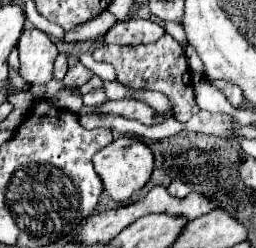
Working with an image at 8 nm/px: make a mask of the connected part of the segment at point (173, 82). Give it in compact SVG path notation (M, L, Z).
M164 35L156 43L150 45L136 45L136 47L126 47L126 45L102 45L98 47L92 57L96 61L106 61L112 63L118 75L118 81L136 89L152 89L164 93L172 107L174 107L174 117L178 121L188 121L194 113L198 113L198 105L194 101L194 89L192 89L192 77L188 69L188 61L184 57L182 45L172 37Z

